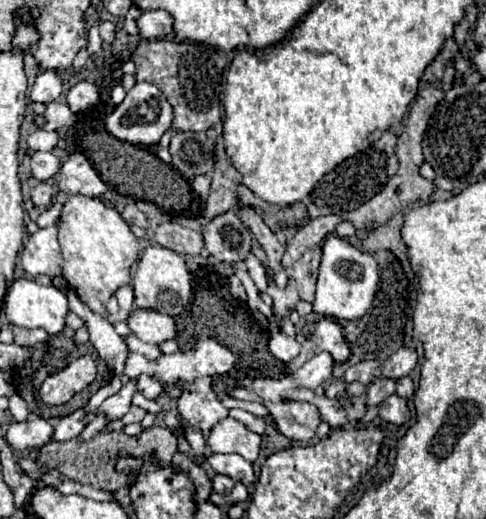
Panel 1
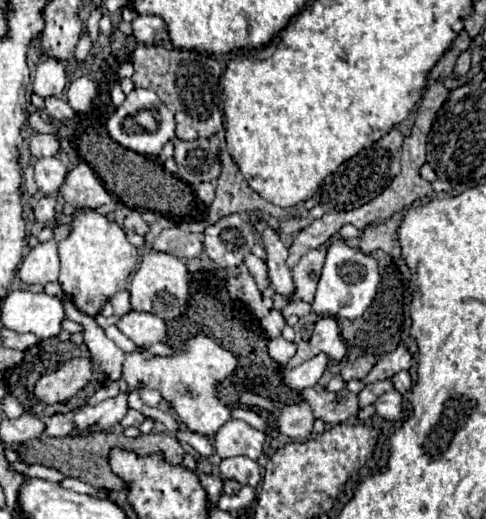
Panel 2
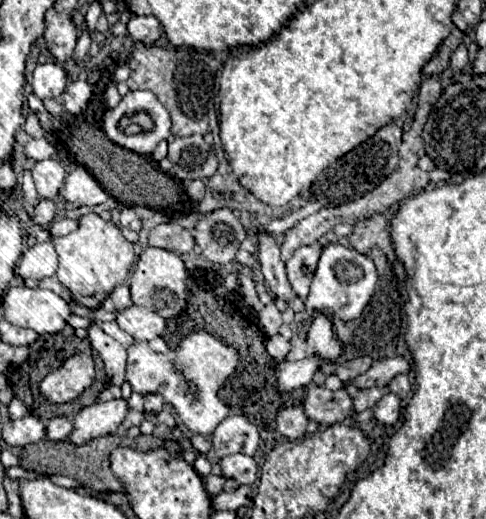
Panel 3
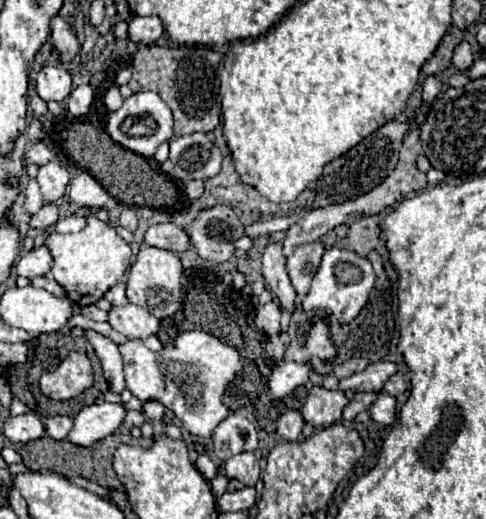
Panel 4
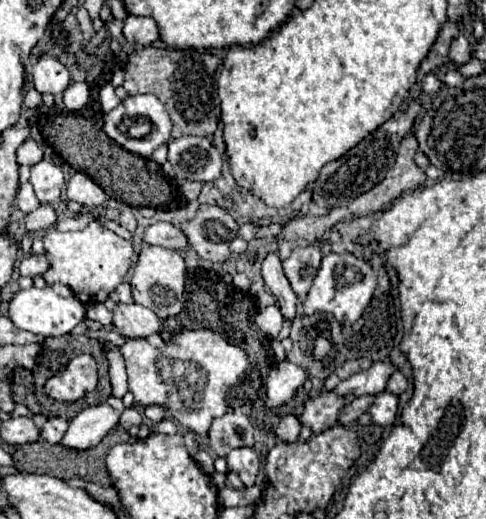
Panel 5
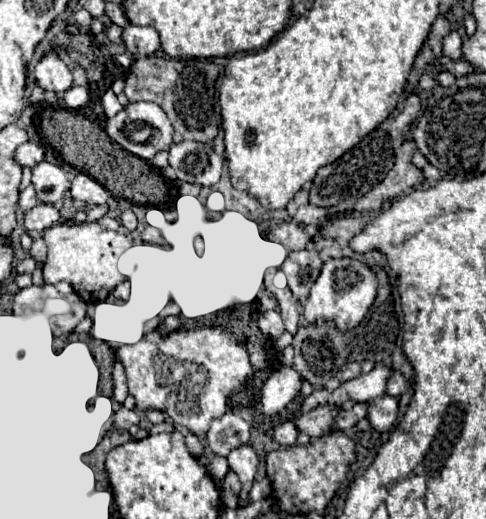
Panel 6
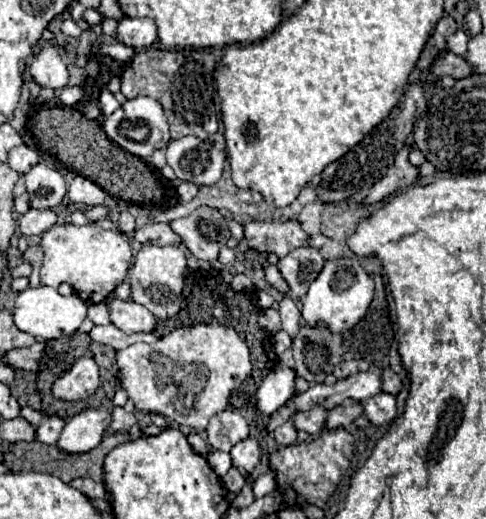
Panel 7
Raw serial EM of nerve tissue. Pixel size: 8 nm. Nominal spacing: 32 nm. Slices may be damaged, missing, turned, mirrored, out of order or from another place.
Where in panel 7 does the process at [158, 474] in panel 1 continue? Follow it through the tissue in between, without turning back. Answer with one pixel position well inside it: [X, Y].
[168, 504]

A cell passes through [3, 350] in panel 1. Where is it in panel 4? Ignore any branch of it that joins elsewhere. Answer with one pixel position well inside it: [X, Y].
[0, 354]

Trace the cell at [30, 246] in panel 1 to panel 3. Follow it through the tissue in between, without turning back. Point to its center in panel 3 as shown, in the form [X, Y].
[37, 263]

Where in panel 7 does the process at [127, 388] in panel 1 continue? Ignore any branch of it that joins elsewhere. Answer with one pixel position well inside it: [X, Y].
[84, 433]

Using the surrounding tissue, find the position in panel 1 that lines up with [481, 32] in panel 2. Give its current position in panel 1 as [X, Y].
[468, 34]

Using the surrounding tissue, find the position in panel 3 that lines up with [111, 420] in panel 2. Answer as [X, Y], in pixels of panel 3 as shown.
[114, 421]

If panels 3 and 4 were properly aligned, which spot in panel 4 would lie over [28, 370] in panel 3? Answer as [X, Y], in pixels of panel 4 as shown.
[23, 368]

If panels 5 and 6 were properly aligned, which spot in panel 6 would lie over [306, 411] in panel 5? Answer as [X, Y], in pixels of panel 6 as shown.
[306, 415]

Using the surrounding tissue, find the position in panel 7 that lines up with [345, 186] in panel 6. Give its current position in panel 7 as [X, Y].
[349, 183]

